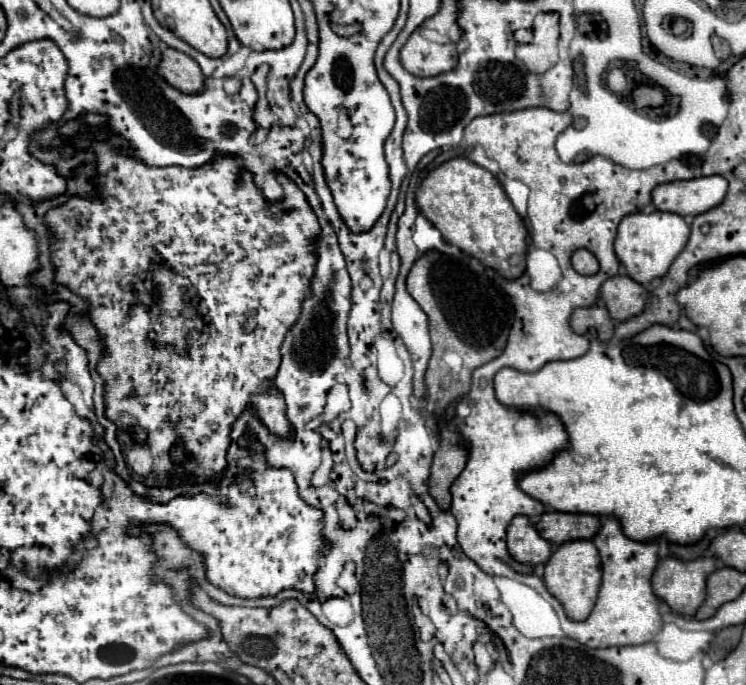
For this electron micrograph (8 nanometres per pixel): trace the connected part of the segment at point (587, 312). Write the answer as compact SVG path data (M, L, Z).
M605 306L577 308L571 316L571 326L577 334L587 334L591 328L595 328L601 342L609 342L613 338L613 320Z

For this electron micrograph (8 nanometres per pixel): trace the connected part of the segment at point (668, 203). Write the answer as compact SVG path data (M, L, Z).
M703 176L659 184L653 190L653 204L663 212L697 216L719 206L727 194L727 186L729 182L723 176Z

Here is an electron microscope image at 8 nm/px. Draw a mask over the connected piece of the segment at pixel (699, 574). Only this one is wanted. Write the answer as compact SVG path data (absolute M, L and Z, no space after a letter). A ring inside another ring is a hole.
M667 556L659 562L659 566L653 574L653 590L659 598L663 598L671 606L671 610L693 616L697 612L697 608L701 606L701 602L705 600L705 580L715 568L717 568L717 558L713 558L713 556L705 556L705 558L697 558L697 560L689 560L689 562Z

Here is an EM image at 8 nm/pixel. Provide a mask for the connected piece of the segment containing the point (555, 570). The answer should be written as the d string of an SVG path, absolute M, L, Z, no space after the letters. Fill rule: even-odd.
M575 540L561 544L545 564L545 586L565 606L565 612L573 620L585 620L597 600L601 586L601 558L591 540Z

